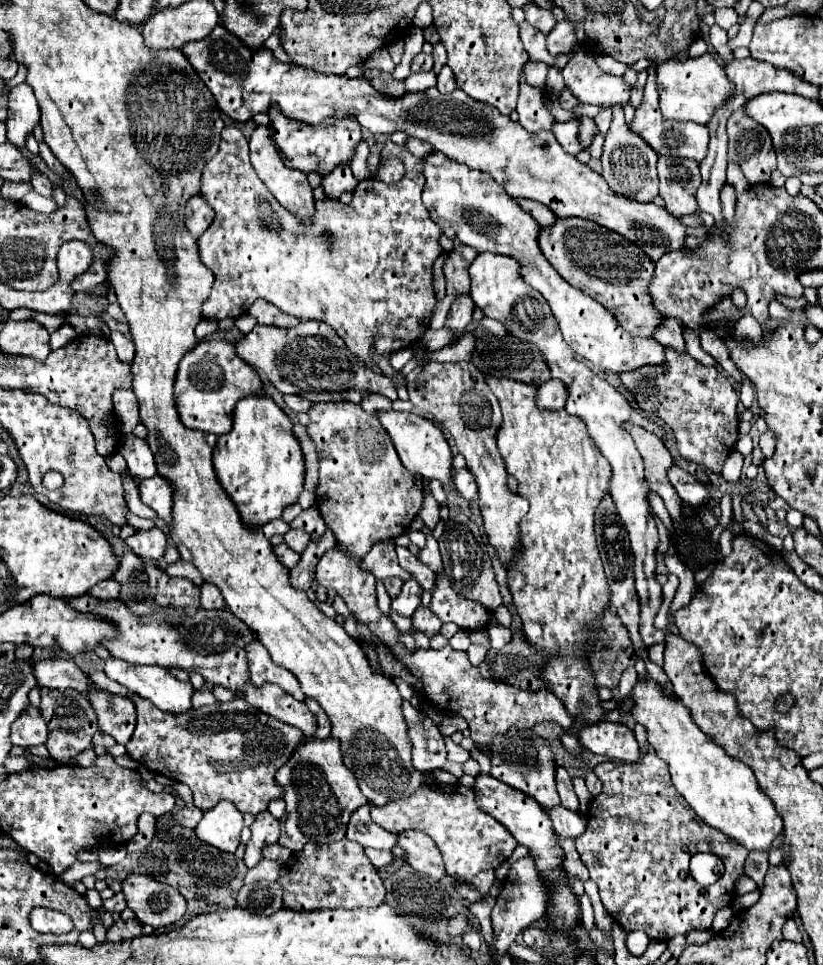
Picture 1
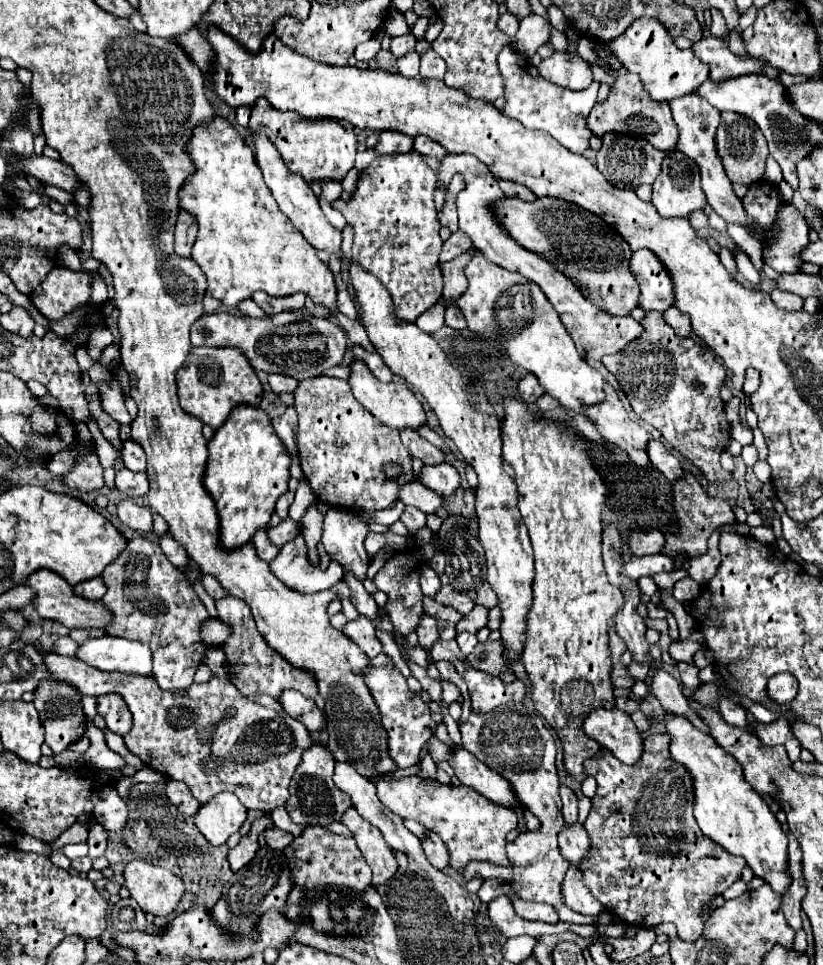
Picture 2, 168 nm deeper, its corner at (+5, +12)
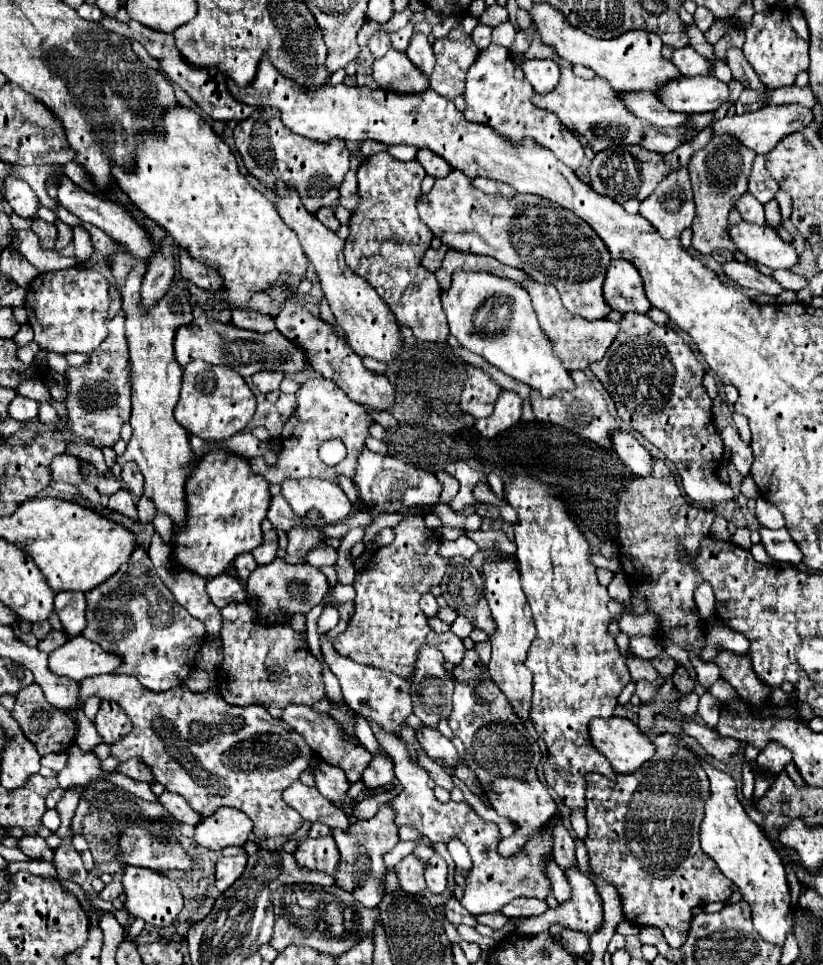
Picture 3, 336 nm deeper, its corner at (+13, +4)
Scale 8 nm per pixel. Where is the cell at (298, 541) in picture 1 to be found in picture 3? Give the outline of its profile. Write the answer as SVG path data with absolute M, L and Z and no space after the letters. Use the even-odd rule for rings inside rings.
M272 529L272 531L264 533L264 543L260 547L256 547L252 551L252 555L258 561L258 565L266 565L276 557L276 551L278 551L278 533Z

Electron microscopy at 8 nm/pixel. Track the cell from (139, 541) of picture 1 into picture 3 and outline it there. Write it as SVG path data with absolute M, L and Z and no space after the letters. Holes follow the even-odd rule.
M118 491L116 495L110 497L108 501L108 509L110 511L116 511L116 513L122 513L134 521L138 521L138 513L136 513L136 505L132 501L132 495L128 491Z

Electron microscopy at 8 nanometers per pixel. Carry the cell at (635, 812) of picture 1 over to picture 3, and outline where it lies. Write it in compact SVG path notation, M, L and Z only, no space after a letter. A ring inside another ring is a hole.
M670 733L658 735L652 759L634 773L618 773L614 781L600 773L586 775L588 835L584 839L592 873L618 889L624 917L638 927L658 927L670 947L682 947L688 939L694 907L728 899L734 885L700 851L698 829L708 777L692 751L676 747L676 741Z

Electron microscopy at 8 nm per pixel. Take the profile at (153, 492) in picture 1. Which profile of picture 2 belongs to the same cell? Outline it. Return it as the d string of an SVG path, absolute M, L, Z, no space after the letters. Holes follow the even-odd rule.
M122 469L116 473L114 485L128 497L144 497L148 493L148 475Z

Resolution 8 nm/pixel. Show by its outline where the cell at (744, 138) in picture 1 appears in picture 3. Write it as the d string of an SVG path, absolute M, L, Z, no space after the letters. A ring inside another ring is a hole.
M714 135L704 149L692 155L692 163L688 163L688 173L696 201L696 219L692 223L694 231L692 247L696 251L700 253L712 253L716 249L728 249L732 253L738 251L726 233L728 211L748 191L748 177L754 157L756 153L748 151L748 147L740 145L740 141L732 139L730 135Z

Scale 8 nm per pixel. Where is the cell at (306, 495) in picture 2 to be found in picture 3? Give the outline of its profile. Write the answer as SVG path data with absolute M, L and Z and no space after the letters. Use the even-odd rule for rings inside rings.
M286 479L284 483L284 495L292 503L292 507L306 509L318 509L324 513L324 519L328 523L342 521L352 511L352 505L346 497L346 493L324 479Z

